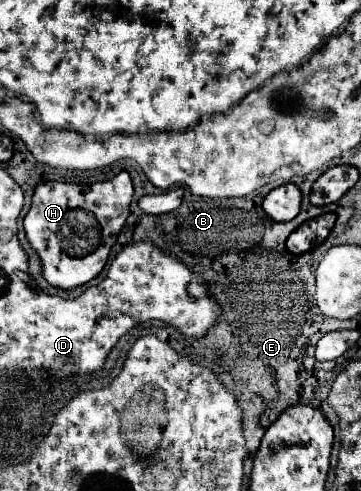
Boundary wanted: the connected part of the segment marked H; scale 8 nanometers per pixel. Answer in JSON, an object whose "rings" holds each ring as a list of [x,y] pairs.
{"rings":[[[126,170],[116,174],[112,180],[96,182],[96,184],[88,184],[88,186],[56,182],[56,180],[40,182],[34,190],[32,206],[30,206],[28,214],[24,216],[24,230],[26,230],[26,236],[32,244],[32,248],[42,258],[44,278],[52,286],[58,286],[64,290],[70,290],[70,288],[76,288],[80,284],[94,280],[106,266],[110,250],[118,238],[118,232],[130,214],[130,200],[132,200],[132,180]]]}

